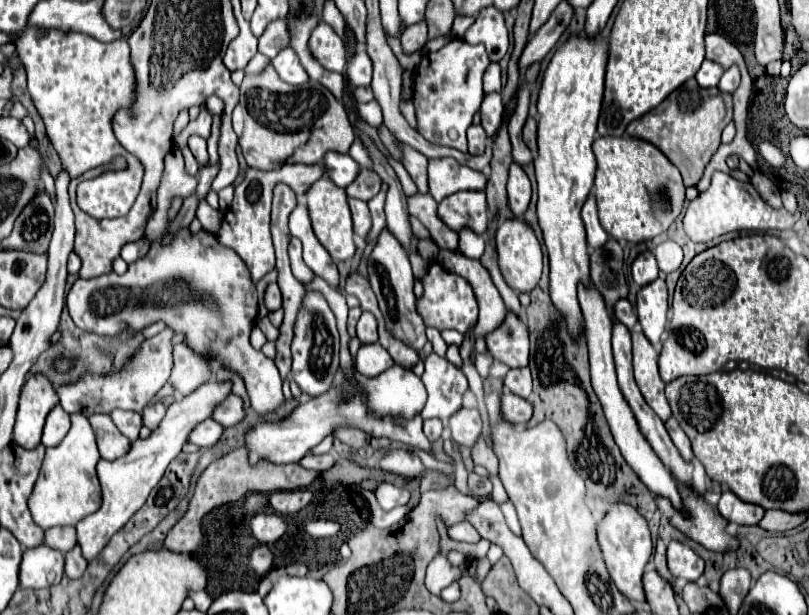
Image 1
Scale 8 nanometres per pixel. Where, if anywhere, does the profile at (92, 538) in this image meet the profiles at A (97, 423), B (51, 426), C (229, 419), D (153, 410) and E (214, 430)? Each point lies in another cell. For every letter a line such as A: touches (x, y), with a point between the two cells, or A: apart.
A: touches (120, 457)
B: apart
C: touches (219, 404)
D: touches (161, 420)
E: touches (196, 427)

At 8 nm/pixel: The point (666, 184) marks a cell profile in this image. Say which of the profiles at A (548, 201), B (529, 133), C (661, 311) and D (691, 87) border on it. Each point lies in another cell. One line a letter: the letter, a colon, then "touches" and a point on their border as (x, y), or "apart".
A: touches (595, 163)
B: apart
C: apart
D: touches (664, 154)

